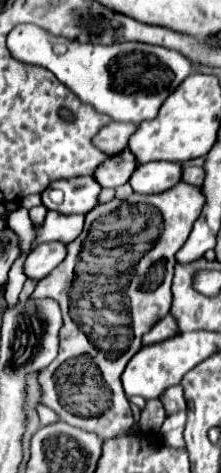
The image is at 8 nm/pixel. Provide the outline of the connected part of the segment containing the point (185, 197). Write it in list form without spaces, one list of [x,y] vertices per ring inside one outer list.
[[[179,182],[171,190],[161,194],[133,194],[127,200],[113,198],[111,202],[99,204],[97,208],[93,208],[93,212],[85,216],[83,234],[67,244],[67,258],[49,276],[39,280],[33,298],[55,298],[63,310],[59,356],[53,360],[53,364],[49,364],[49,368],[45,368],[45,372],[39,374],[43,404],[53,408],[63,422],[81,430],[95,432],[101,440],[125,434],[133,426],[131,408],[121,388],[121,374],[131,356],[139,352],[141,336],[171,308],[171,278],[175,268],[175,254],[189,238],[191,228],[199,218],[203,206],[205,196],[201,192],[201,186],[193,186],[187,182]]]

